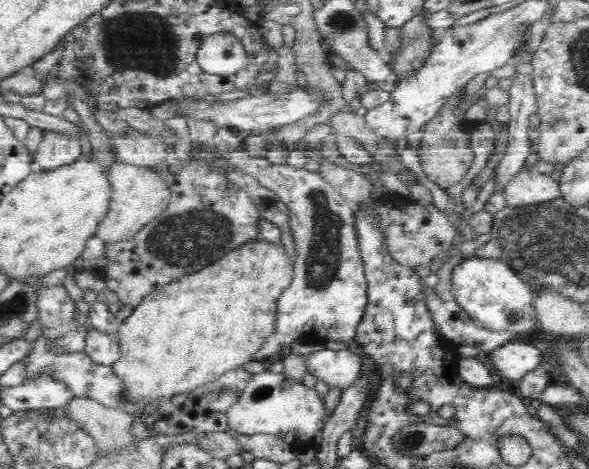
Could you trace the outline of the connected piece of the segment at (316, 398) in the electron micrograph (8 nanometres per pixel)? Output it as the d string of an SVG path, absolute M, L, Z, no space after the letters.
M264 370L252 375L238 402L227 410L227 423L240 434L275 434L290 446L297 441L315 445L316 436L322 433L333 413L324 400L314 386L306 386L292 375Z

